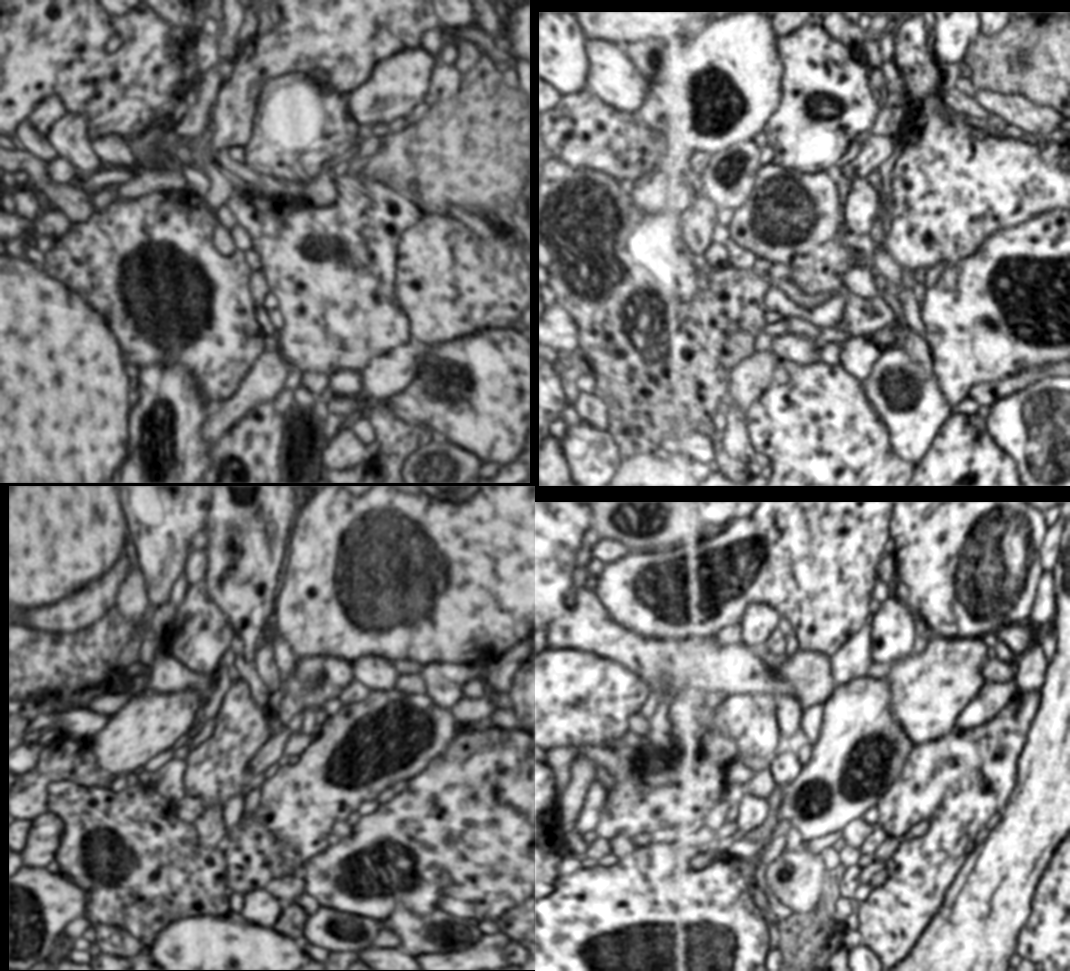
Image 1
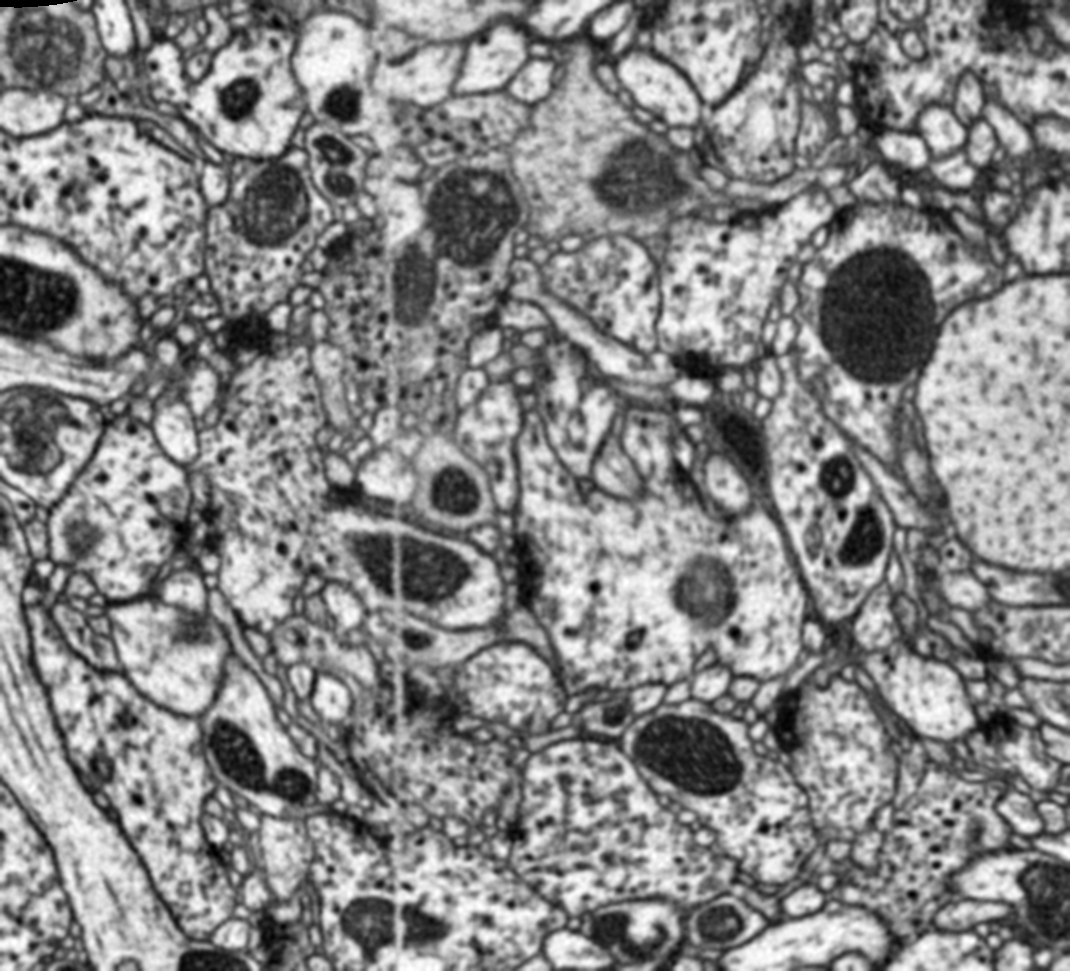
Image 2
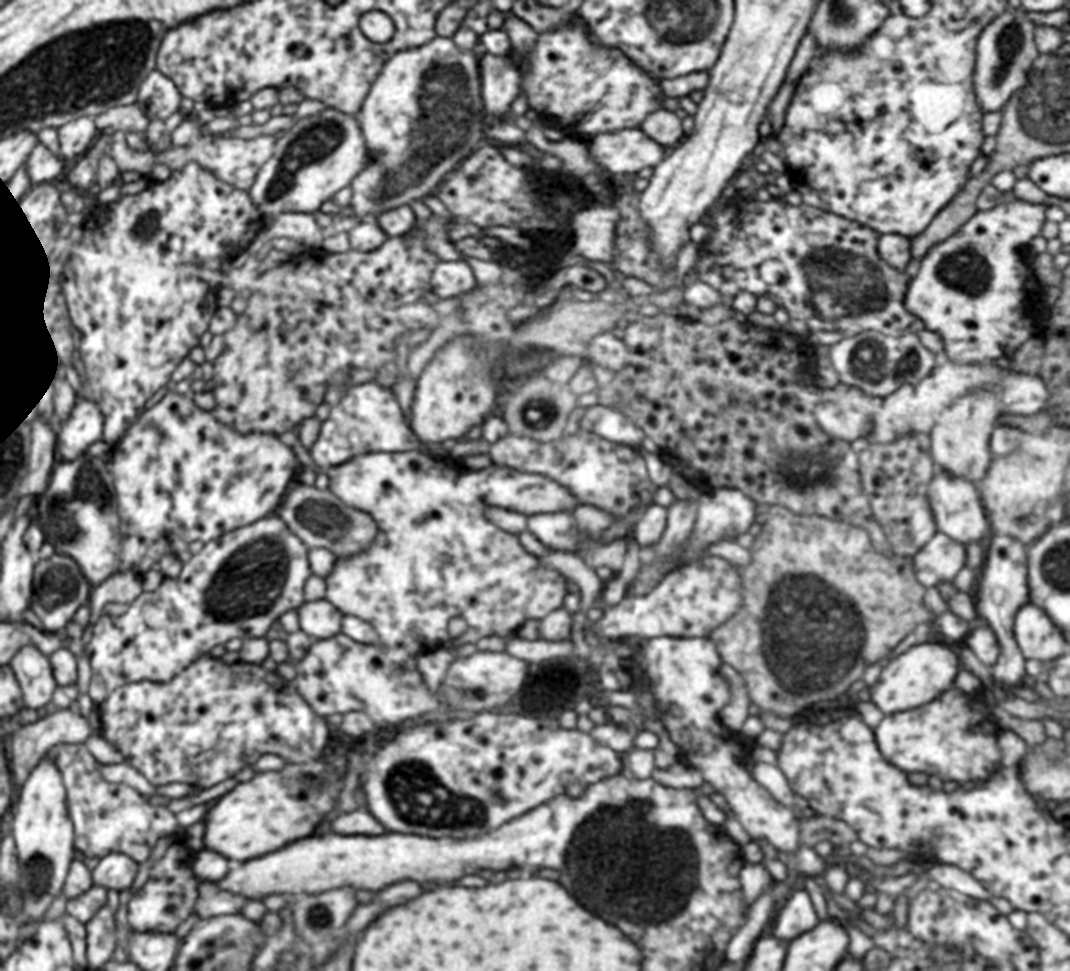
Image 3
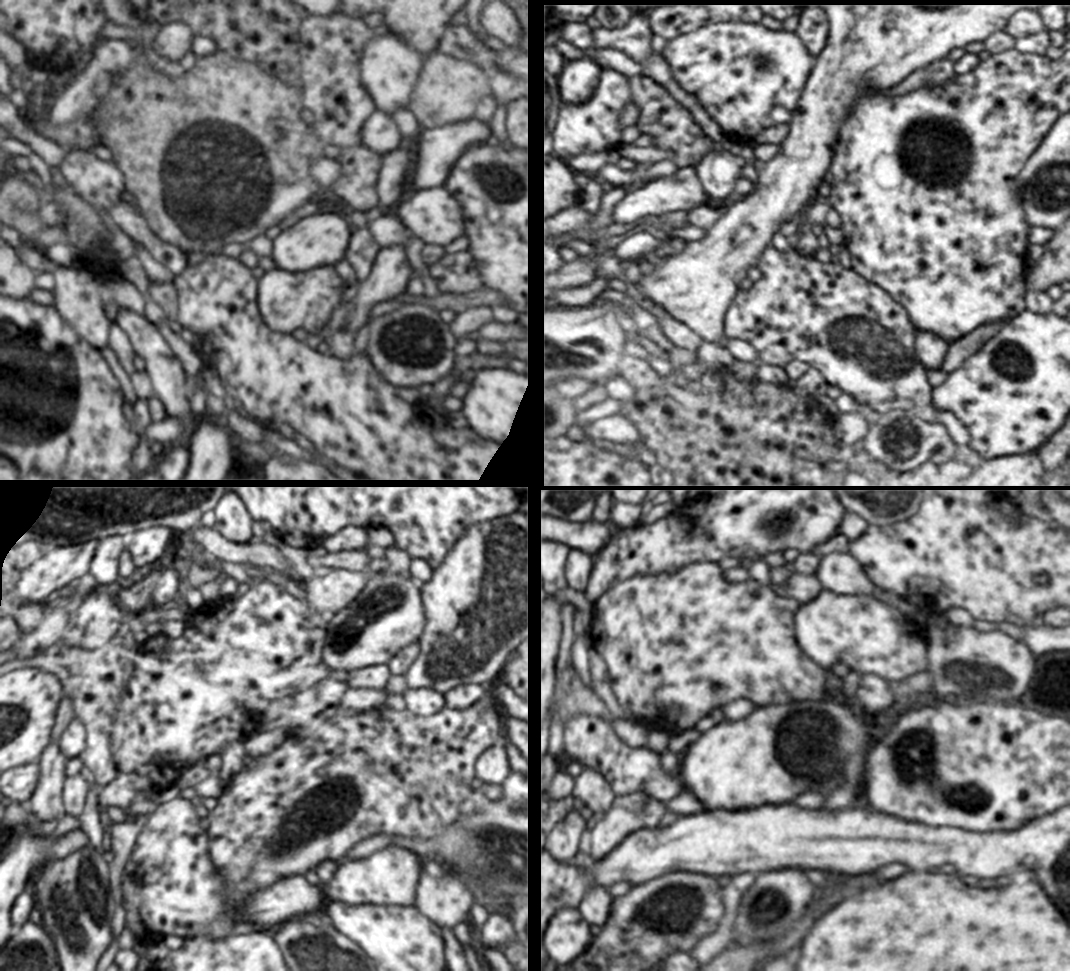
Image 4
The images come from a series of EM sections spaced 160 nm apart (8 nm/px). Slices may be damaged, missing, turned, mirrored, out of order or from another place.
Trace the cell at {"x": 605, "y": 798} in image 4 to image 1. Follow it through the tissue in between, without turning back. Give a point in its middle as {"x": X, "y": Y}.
{"x": 43, "y": 839}

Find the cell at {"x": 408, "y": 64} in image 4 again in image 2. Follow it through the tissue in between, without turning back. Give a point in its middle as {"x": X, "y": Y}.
{"x": 495, "y": 57}

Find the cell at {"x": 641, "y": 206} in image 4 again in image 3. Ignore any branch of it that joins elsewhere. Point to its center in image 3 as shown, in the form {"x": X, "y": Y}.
{"x": 627, "y": 151}

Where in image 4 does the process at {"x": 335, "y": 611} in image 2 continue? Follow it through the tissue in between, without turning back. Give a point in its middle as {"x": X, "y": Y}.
{"x": 493, "y": 764}

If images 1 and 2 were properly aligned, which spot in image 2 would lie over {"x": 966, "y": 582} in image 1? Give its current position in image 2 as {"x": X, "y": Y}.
{"x": 110, "y": 551}

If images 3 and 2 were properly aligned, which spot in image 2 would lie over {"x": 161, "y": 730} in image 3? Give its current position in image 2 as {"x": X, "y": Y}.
{"x": 853, "y": 793}

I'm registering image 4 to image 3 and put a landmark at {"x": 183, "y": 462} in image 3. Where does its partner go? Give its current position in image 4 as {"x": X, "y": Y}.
{"x": 184, "y": 865}

